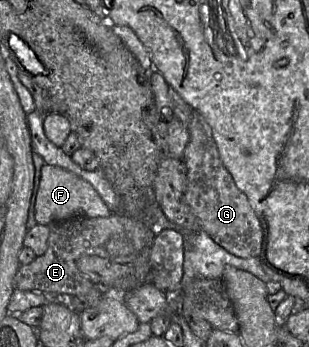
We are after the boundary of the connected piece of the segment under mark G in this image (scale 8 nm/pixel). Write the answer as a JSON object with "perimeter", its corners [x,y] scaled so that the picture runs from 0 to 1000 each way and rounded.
{"perimeter":[[[628,314],[608,378],[612,406],[586,458],[605,484],[595,573],[638,628],[644,660],[767,741],[845,738],[851,674],[841,637],[816,605],[799,565],[770,545],[748,501],[722,476],[680,360]]]}

